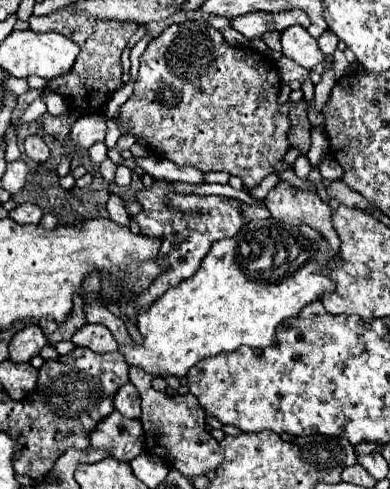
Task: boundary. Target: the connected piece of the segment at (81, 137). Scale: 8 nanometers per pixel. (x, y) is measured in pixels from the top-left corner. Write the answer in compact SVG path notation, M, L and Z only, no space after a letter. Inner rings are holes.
M102 113L84 115L74 121L70 131L70 141L74 151L88 151L96 141L104 141L106 119Z

